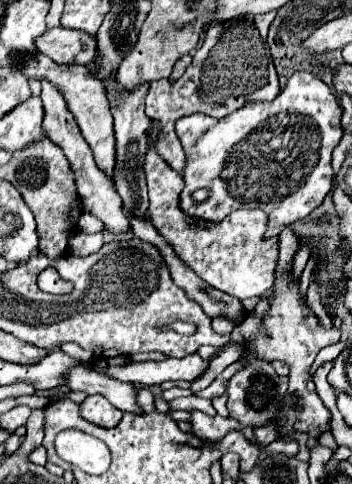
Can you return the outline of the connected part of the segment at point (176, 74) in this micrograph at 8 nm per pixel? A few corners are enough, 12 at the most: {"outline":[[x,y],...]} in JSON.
{"outline":[[190,54],[182,56],[176,64],[174,64],[174,70],[170,74],[170,82],[178,80],[192,56]]}

